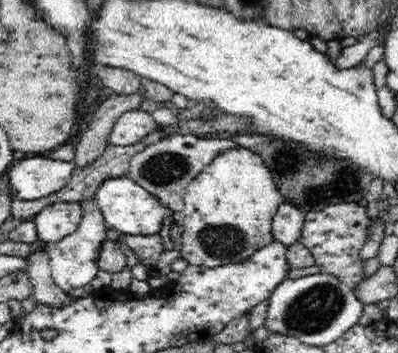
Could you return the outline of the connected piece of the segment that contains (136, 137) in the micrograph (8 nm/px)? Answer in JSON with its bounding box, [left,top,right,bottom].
[109,109,159,146]

